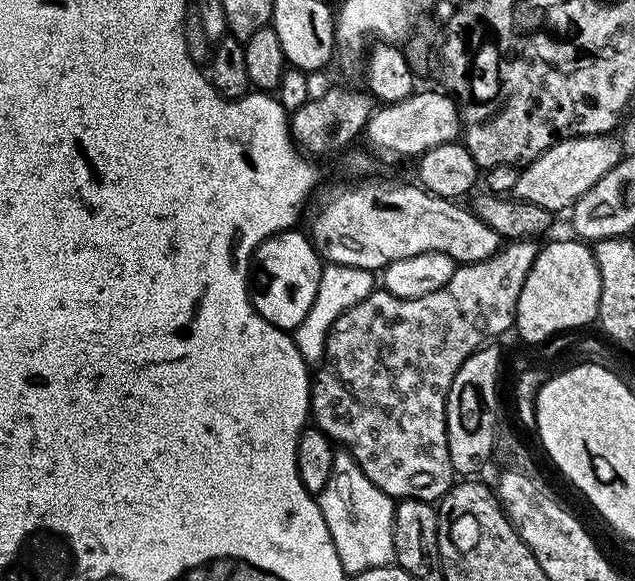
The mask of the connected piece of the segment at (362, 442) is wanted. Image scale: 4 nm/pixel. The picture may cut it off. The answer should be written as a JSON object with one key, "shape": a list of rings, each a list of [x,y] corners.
{"shape":[[[512,240],[501,245],[496,253],[491,254],[481,262],[465,262],[457,265],[456,271],[438,288],[438,292],[426,292],[426,296],[417,298],[399,298],[383,288],[373,289],[354,308],[346,308],[338,320],[330,328],[326,336],[326,348],[322,361],[315,367],[314,377],[310,382],[310,418],[320,431],[331,438],[337,447],[343,448],[351,458],[362,468],[366,480],[370,480],[382,493],[393,500],[413,498],[433,504],[452,489],[454,485],[454,471],[450,464],[450,448],[448,447],[448,425],[446,424],[446,404],[450,384],[454,384],[454,376],[458,376],[458,368],[462,368],[465,360],[489,340],[496,340],[499,334],[513,329],[516,321],[516,305],[518,296],[522,292],[522,284],[526,284],[526,276],[536,259],[537,243],[532,240]]]}

